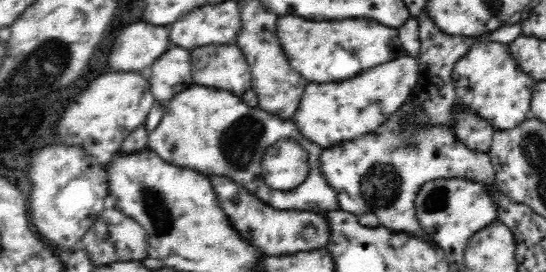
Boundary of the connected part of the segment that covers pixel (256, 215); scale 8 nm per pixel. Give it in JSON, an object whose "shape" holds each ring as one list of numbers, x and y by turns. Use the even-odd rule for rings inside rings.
{"shape":[[204,174,213,186,214,192,217,194,220,206,223,208,228,218,231,220,233,227,240,231,242,236,248,236,247,240,251,240,258,246,259,252,266,252,266,255,280,256,292,254,292,252,300,252,300,250,314,250,324,248,330,241,331,231,328,215,326,212,306,212,306,210,276,210,272,206,266,206,264,201,256,198,256,195,246,190,242,183,230,179,228,175,212,175],[304,226,314,226,316,230,316,238,306,241,300,238,302,228]]}

